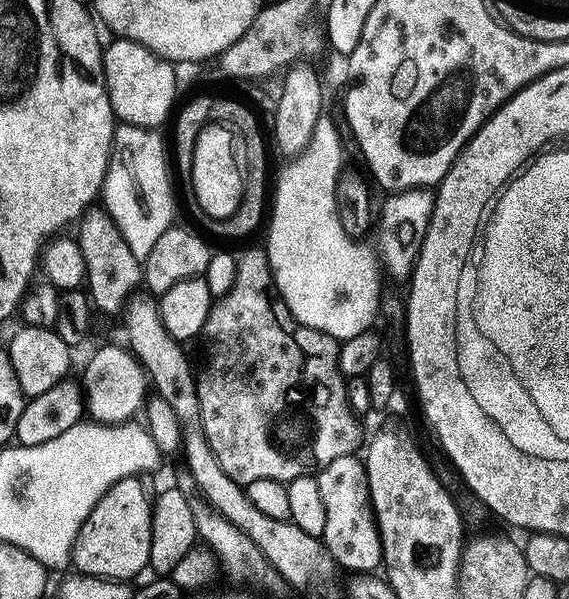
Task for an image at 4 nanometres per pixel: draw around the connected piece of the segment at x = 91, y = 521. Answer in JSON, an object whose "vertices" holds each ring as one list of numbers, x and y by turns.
{"vertices":[[130,476,122,481,117,482,112,485,108,491,105,492,104,496,101,497,100,501,90,510,89,516,85,519,84,525,81,527,80,532,77,535,76,541,74,541,72,546,72,559,71,567,73,569,77,568,77,573,86,576,98,576,102,580,119,580,121,582,131,581,131,576,136,576,139,574,143,568,147,569,149,567,152,558,152,520,153,520,153,501,148,500,148,492,144,489,143,479,137,478,135,476]]}

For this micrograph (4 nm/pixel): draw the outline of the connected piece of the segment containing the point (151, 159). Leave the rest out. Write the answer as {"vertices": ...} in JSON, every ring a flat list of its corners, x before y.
{"vertices":[[117,123,112,129,112,155,104,175,102,204,126,240,134,257,141,262,154,250,158,238,173,227,176,200,172,197,172,176,168,173,170,156,164,153,164,140,156,130]]}

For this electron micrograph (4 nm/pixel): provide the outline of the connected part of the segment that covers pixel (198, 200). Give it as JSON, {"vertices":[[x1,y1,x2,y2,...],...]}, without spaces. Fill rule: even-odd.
{"vertices":[[206,123,198,134,197,141,194,142,193,168,190,177,192,192,196,195,194,203,210,218,225,220,230,218,230,214,234,214,234,210,238,210,240,200,244,197,245,183,241,165,238,163,238,144,234,139,233,129,227,124]]}

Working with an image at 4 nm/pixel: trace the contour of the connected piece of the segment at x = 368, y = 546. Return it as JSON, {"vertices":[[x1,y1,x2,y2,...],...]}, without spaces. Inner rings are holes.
{"vertices":[[348,468,336,480,336,485,326,496,328,505,328,530,326,547,332,553,332,559,341,569,349,568,352,574,372,574,384,556,380,545,380,532,376,529,376,516,372,513,372,504,368,501,370,489,368,477,363,471]]}

